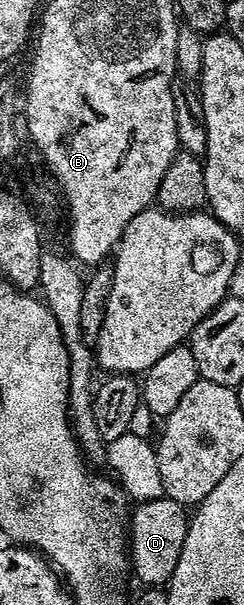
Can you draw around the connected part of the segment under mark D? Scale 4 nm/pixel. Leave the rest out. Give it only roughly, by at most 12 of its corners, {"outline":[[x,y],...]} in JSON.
{"outline":[[138,502],[129,561],[145,585],[168,584],[190,516],[186,504]]}

